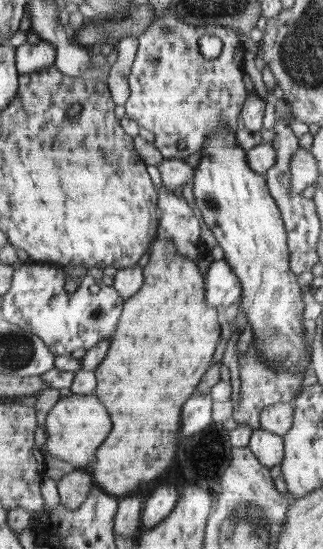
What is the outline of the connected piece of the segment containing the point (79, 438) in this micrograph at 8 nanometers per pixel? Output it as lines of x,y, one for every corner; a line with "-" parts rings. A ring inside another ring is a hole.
93,393
91,395
69,395
61,397
58,403
49,410
44,430
47,443
43,446
45,456
57,457
71,463
75,468
89,466
95,459
97,448
109,436
112,429
110,415
105,413
101,401

